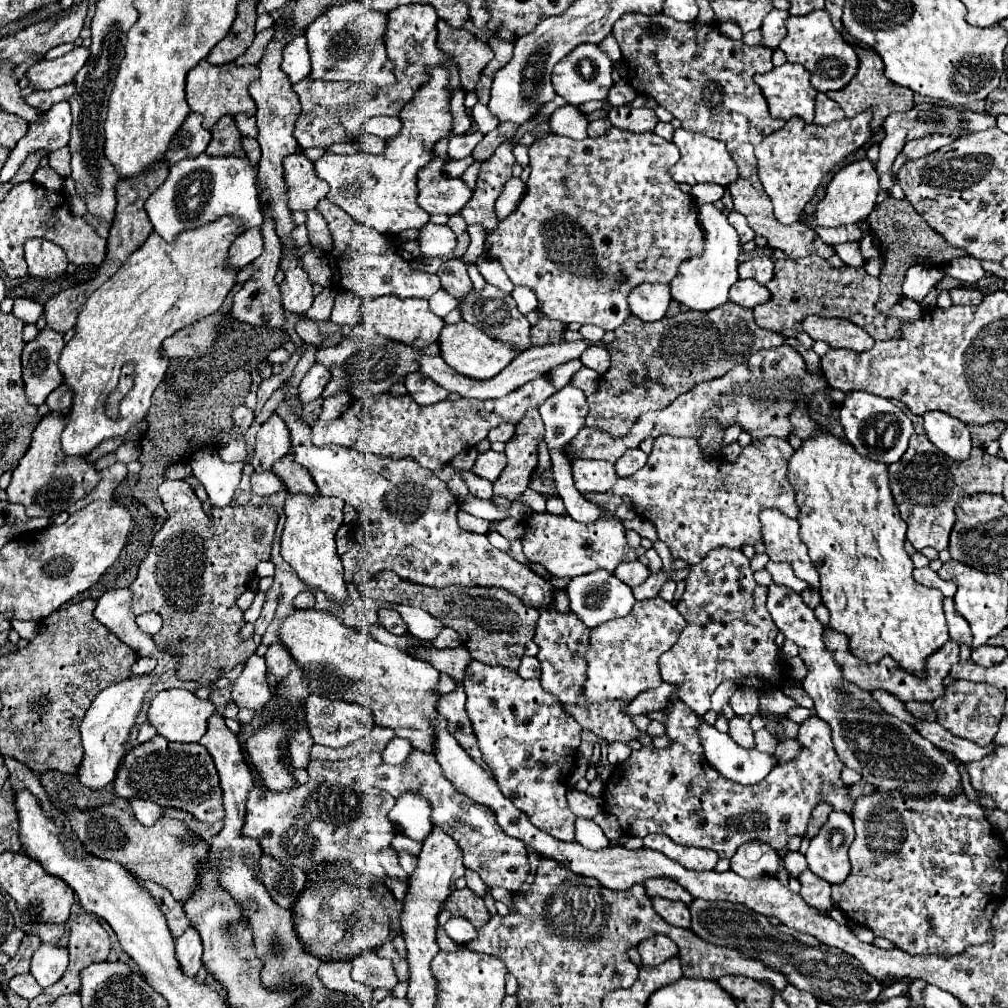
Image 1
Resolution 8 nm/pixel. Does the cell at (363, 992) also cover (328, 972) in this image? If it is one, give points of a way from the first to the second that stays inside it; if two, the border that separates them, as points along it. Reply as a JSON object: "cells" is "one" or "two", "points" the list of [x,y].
{"cells":"one","points":[[345,982]]}

